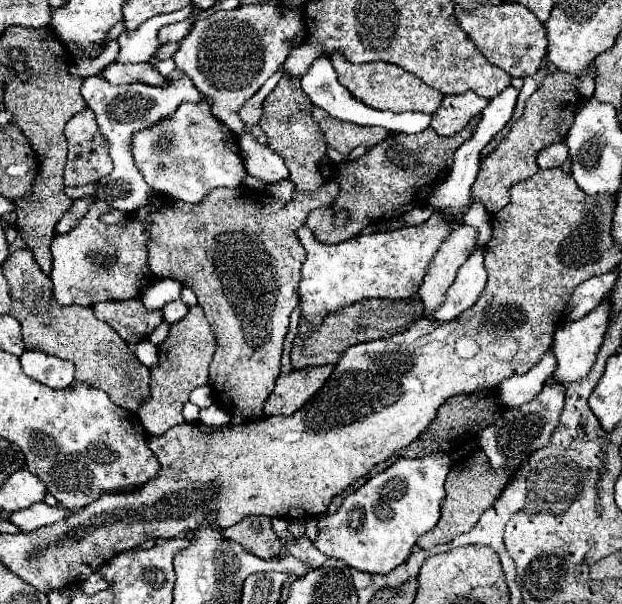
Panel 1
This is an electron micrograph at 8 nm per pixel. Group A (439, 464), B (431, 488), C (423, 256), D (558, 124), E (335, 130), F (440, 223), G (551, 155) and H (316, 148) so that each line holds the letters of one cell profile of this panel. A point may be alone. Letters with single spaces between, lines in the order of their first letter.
A B
C F
D
E
G
H

